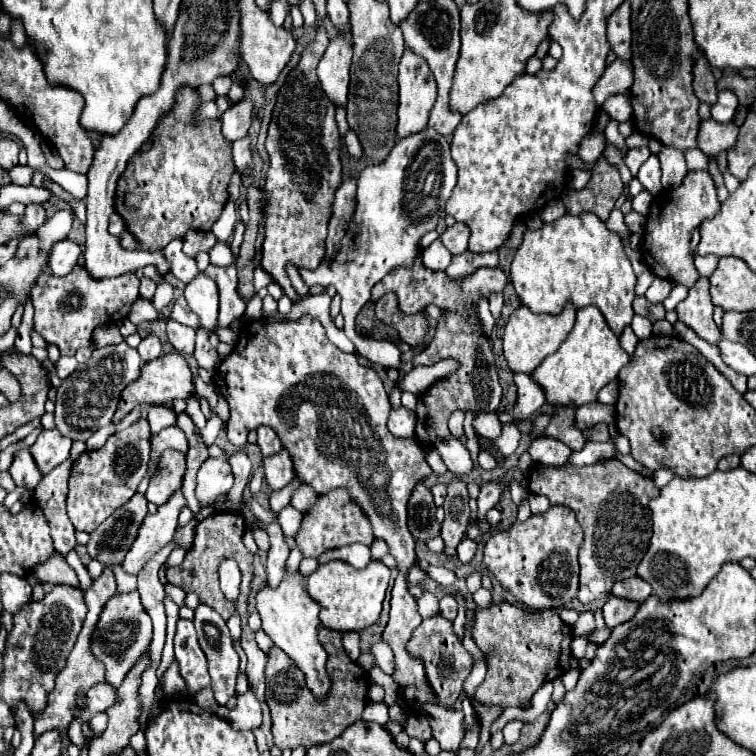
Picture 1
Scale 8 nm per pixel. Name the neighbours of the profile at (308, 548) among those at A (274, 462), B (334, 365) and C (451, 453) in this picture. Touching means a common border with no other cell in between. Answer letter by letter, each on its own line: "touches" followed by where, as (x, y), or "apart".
A: apart
B: touches (357, 503)
C: apart

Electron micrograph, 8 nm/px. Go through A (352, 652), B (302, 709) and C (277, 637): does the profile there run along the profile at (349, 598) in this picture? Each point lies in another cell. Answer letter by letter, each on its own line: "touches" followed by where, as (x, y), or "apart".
A: touches (350, 631)
B: touches (331, 629)
C: touches (313, 600)

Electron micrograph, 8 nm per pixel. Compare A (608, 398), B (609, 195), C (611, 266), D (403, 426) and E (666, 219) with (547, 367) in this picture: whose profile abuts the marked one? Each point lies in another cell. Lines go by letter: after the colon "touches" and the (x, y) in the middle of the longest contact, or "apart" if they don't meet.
A: touches (604, 386)
B: apart
C: touches (602, 316)
D: apart
E: apart

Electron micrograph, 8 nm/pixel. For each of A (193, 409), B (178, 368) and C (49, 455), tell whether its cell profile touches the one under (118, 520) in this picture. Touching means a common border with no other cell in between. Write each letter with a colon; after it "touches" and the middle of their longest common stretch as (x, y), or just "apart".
A: apart
B: apart
C: apart

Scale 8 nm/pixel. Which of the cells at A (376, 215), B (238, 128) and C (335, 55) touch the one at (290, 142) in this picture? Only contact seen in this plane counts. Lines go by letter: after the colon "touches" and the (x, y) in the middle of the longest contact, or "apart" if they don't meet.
A: touches (313, 269)
B: apart
C: touches (318, 79)

